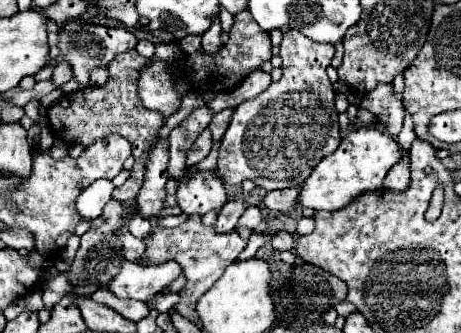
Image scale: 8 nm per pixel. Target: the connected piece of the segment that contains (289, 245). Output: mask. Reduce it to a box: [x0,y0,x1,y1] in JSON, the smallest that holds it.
[272,231,294,251]

